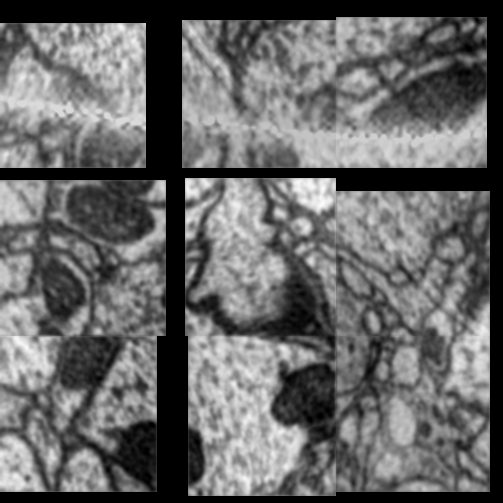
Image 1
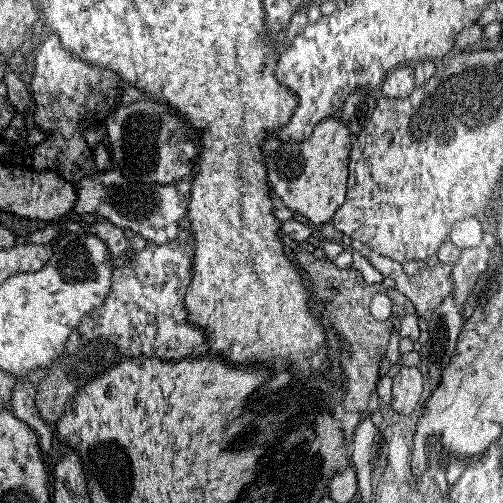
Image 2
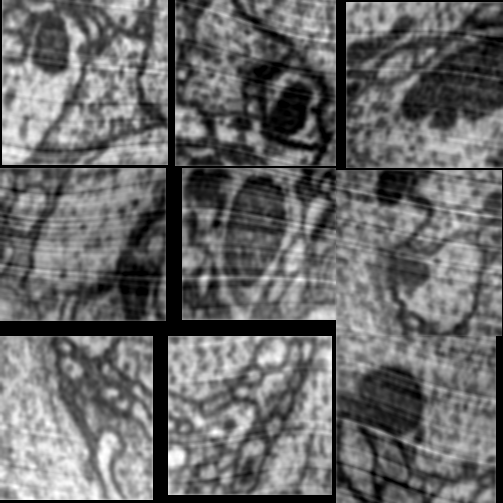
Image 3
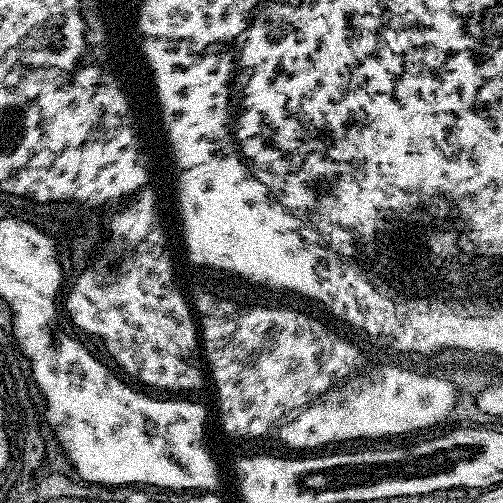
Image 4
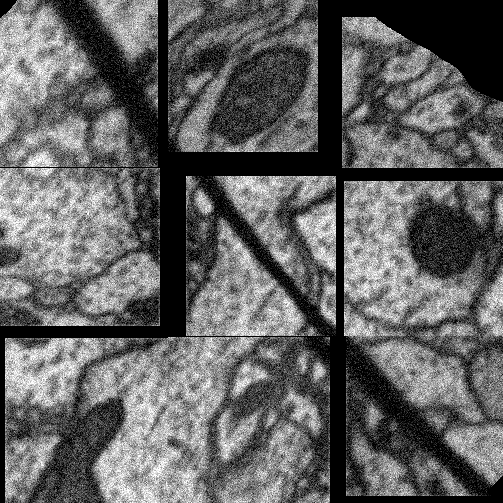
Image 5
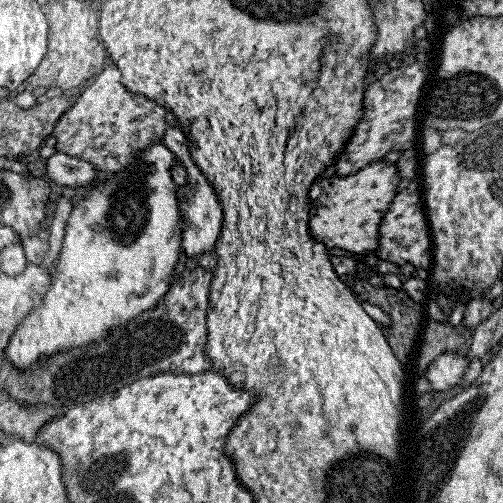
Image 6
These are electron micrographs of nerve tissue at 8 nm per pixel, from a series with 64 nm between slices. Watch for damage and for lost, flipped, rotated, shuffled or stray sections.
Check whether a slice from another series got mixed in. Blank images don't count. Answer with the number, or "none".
4

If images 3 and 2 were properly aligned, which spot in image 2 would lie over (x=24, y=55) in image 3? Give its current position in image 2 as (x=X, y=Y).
(x=41, y=263)

